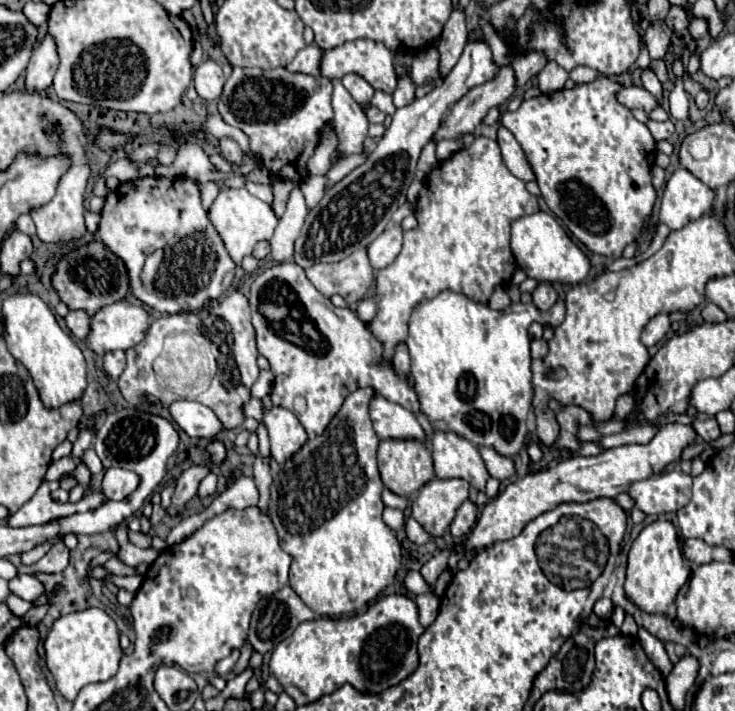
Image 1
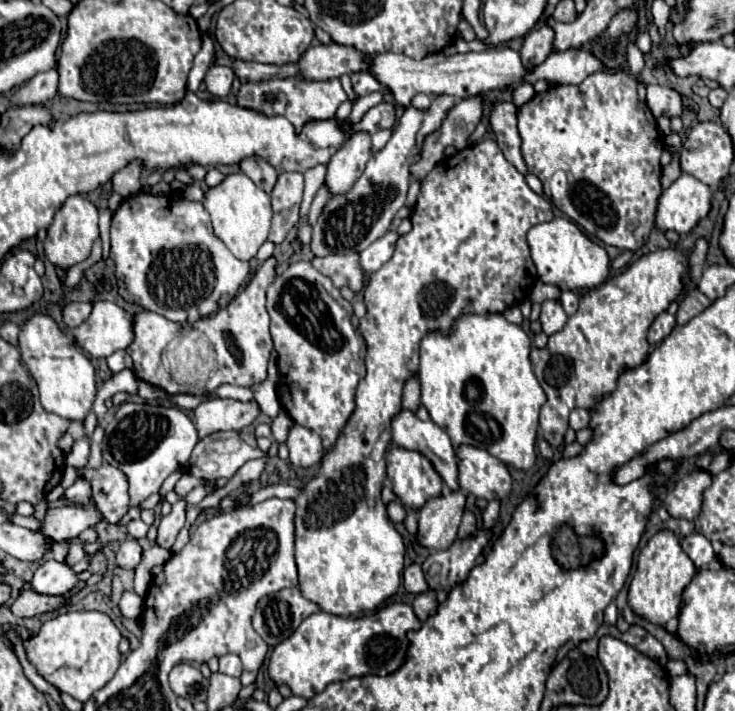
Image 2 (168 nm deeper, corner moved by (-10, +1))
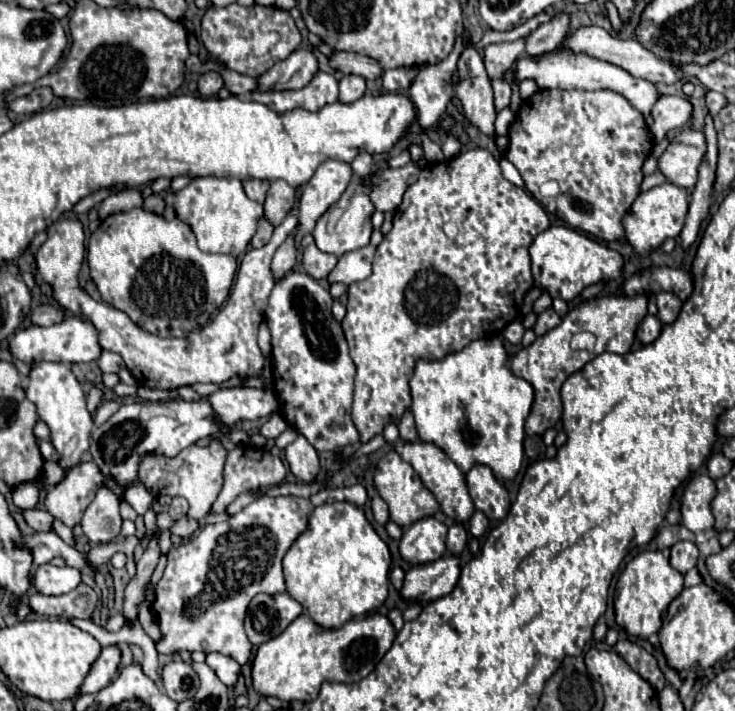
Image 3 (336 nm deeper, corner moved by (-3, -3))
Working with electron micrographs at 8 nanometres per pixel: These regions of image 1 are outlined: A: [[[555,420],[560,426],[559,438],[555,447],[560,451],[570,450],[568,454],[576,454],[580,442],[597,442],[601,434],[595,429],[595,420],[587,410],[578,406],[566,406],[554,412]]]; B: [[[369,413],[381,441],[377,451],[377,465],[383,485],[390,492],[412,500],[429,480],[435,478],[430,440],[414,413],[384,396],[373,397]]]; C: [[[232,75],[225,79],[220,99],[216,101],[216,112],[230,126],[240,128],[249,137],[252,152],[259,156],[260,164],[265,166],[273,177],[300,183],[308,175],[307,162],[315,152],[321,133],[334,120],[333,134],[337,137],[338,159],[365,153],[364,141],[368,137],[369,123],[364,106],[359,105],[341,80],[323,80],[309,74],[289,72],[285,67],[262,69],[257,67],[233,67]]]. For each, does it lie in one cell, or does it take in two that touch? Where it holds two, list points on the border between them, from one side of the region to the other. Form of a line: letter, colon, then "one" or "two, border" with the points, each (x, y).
A: two, border (593, 426), (591, 424), (582, 424), (577, 429), (575, 436), (579, 443)
B: two, border (381, 441), (387, 438), (416, 439), (429, 444)
C: two, border (331, 81), (330, 100), (333, 119)

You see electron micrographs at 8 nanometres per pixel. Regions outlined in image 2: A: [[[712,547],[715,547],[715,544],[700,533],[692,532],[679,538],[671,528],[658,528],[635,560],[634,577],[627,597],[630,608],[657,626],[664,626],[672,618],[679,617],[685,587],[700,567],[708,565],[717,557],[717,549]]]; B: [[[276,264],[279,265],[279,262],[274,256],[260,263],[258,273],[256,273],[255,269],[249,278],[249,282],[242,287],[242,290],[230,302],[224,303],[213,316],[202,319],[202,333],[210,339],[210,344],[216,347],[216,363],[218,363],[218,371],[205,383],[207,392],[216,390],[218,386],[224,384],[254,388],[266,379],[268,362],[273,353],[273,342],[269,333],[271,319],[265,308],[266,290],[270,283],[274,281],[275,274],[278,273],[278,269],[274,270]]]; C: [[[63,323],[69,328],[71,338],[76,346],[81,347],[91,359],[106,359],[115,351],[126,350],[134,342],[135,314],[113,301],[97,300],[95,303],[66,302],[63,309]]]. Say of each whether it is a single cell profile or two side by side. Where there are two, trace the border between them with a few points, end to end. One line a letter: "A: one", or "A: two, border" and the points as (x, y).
A: two, border (681, 538), (681, 549), (698, 568)
B: one
C: two, border (93, 303), (85, 320), (69, 331)

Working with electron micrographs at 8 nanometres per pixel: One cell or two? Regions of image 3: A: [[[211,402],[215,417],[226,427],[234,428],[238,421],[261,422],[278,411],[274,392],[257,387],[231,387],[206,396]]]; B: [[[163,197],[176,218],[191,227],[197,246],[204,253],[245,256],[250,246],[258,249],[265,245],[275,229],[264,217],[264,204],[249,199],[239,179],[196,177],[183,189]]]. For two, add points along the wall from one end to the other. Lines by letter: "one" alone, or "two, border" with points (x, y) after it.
A: one
B: two, border (263, 217), (256, 224), (256, 230), (250, 238), (250, 245)

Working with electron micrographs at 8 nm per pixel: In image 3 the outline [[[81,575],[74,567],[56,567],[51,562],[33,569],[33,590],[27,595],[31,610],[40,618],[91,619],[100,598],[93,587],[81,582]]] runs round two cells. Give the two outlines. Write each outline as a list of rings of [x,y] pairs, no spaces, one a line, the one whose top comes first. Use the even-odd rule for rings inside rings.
[[[51,562],[45,563],[33,569],[33,591],[48,596],[63,595],[82,583],[81,575],[74,567],[56,567]]]
[[[81,583],[63,595],[48,596],[36,591],[28,593],[31,610],[40,618],[91,619],[100,598],[93,587]]]

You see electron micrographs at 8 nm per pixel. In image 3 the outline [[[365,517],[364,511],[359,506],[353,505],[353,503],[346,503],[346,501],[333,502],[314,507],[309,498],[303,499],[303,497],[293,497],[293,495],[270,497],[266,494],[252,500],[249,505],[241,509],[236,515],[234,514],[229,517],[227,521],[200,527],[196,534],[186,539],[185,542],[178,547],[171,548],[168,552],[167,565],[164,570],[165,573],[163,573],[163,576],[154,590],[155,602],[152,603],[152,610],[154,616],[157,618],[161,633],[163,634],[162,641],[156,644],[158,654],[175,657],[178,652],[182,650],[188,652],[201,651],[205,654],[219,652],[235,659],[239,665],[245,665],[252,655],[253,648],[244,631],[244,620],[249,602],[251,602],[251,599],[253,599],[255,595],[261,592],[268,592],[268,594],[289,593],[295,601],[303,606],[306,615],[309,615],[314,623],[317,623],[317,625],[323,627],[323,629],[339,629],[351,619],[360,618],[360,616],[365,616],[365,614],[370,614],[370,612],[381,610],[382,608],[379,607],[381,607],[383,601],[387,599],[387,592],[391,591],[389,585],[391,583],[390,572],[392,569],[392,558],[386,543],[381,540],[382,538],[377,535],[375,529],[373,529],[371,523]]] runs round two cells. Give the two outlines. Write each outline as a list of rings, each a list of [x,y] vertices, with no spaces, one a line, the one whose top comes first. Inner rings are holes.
[[[261,495],[227,521],[202,526],[181,545],[171,548],[165,573],[154,590],[155,602],[152,603],[154,616],[163,634],[162,641],[156,644],[158,654],[175,657],[182,650],[205,654],[219,652],[235,659],[239,665],[245,665],[253,651],[244,631],[249,602],[261,592],[286,593],[283,557],[297,537],[308,529],[309,518],[315,508],[309,498]]]
[[[346,501],[317,506],[309,518],[308,529],[297,537],[293,545],[291,545],[291,548],[287,550],[287,554],[283,557],[282,570],[285,579],[286,593],[289,593],[295,601],[301,604],[306,615],[309,615],[314,623],[317,623],[317,625],[323,627],[323,629],[339,629],[351,619],[360,618],[360,616],[365,616],[365,614],[370,614],[370,612],[381,610],[382,608],[379,607],[381,607],[383,601],[387,599],[387,592],[391,591],[389,586],[391,583],[390,572],[392,569],[391,553],[386,543],[381,540],[382,538],[377,535],[371,523],[365,517],[364,511],[359,506],[353,505],[353,503],[346,503]]]

